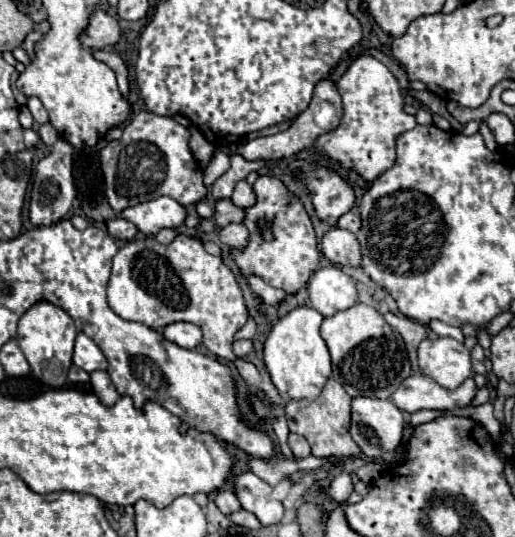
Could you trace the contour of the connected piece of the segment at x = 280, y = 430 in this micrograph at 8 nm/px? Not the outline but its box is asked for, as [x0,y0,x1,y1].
[273,415,293,459]

